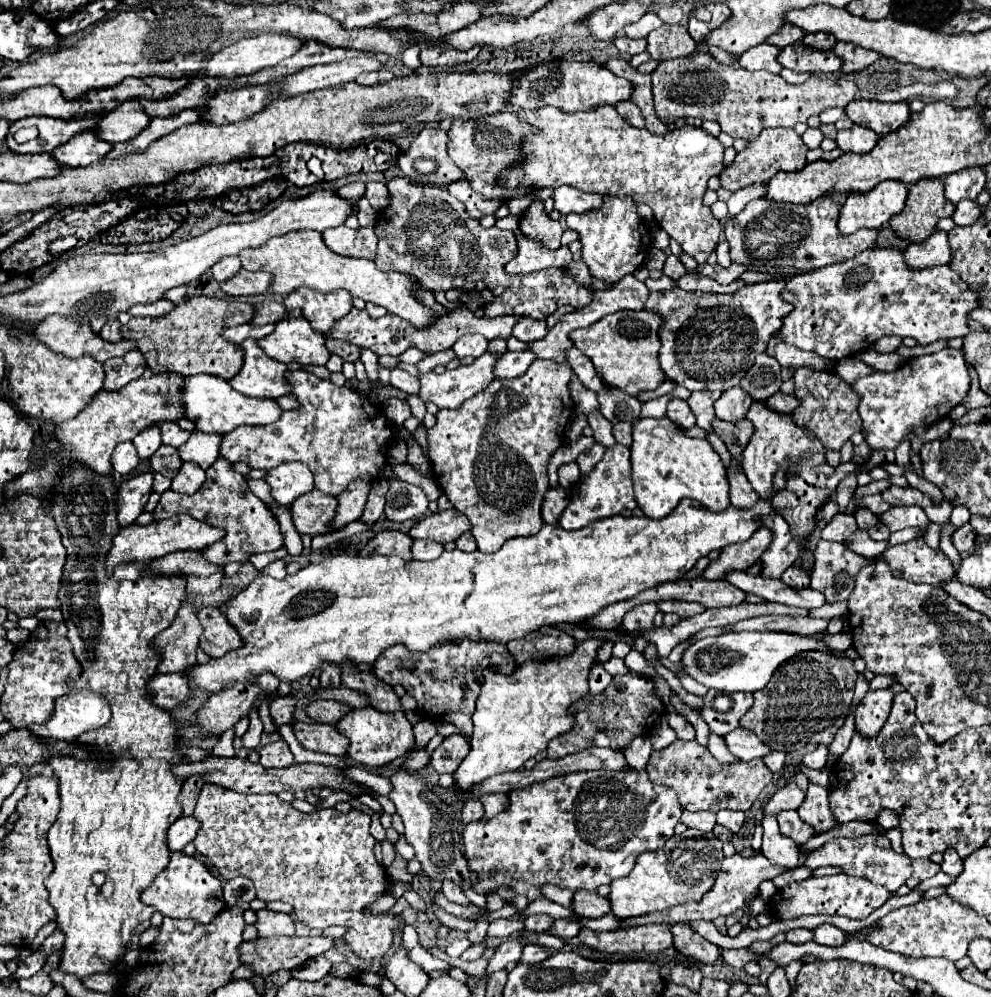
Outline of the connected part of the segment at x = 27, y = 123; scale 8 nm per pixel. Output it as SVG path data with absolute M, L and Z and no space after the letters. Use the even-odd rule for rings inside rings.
M31 117L31 119L21 119L15 121L9 129L9 135L5 139L5 145L15 151L15 153L51 153L55 147L67 143L71 137L79 135L81 131L93 129L95 123L99 119L97 117L85 117L85 119L39 119L39 117ZM23 127L37 127L39 129L39 137L29 141L29 143L17 143L15 141L15 133Z

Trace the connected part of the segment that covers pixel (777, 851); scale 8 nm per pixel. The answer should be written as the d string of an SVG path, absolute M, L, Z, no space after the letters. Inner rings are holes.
M765 815L763 821L763 847L761 853L779 867L793 869L799 863L799 845L789 837L783 837L777 827L775 815Z

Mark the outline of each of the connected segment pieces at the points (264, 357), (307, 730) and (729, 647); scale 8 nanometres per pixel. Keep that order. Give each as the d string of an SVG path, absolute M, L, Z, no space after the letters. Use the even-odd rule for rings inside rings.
M245 339L239 347L243 349L245 359L241 371L229 381L233 389L257 399L275 399L291 393L291 387L287 387L283 377L283 363L271 359L253 339Z
M293 721L291 723L293 733L297 741L311 751L321 751L329 755L347 755L349 741L345 735L337 731L335 725L323 725L323 723L305 723L305 721Z
M743 631L743 633L723 633L715 637L705 637L695 641L681 657L683 673L699 681L709 689L717 689L721 693L733 691L759 691L763 689L773 671L787 659L795 657L801 651L827 651L827 647L817 637L801 637L781 631Z

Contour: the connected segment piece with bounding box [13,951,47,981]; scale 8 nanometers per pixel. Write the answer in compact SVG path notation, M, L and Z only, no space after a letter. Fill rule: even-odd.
M33 951L31 955L27 955L21 963L19 963L19 967L17 967L17 971L15 971L15 979L19 981L19 979L29 979L29 977L33 977L43 965L45 965L45 959L47 959L47 955L45 953L39 953L39 951Z

